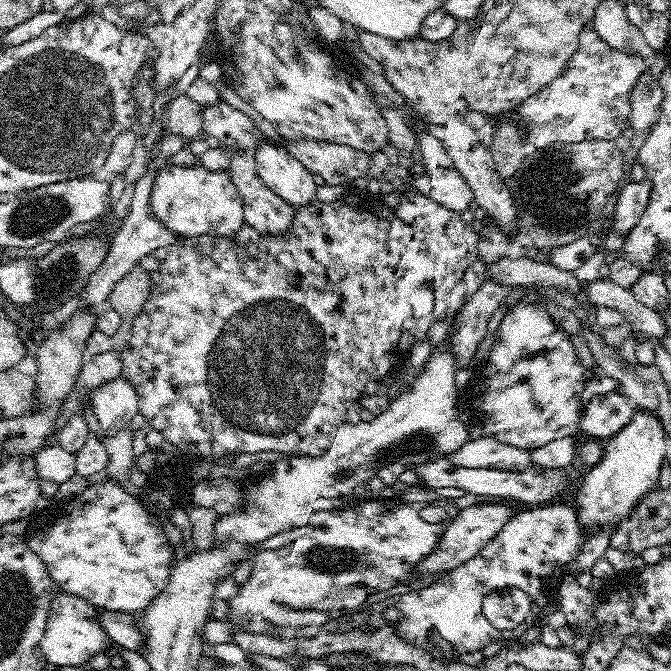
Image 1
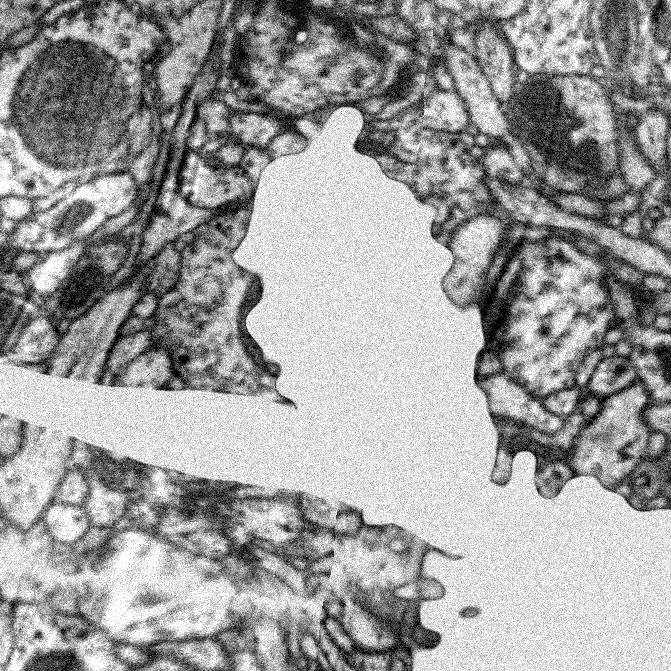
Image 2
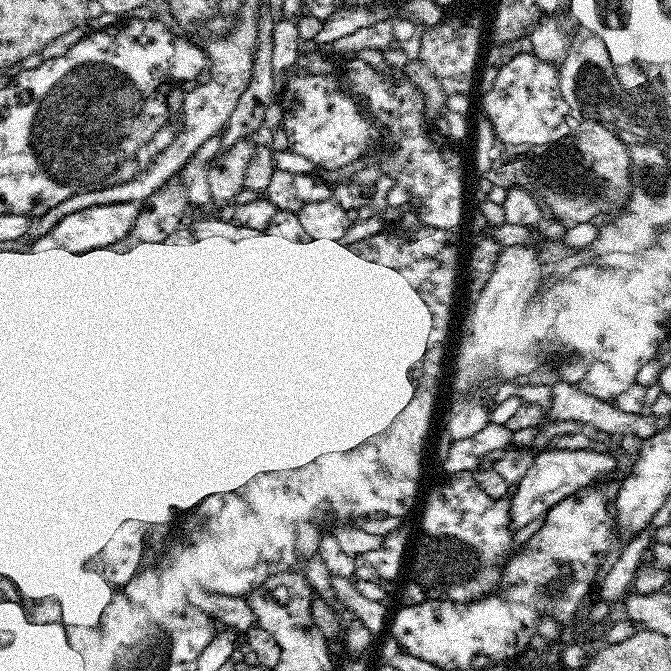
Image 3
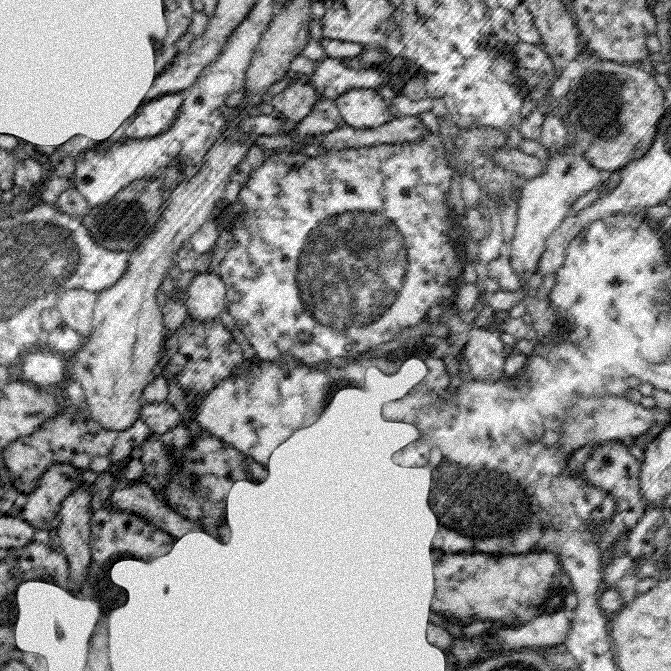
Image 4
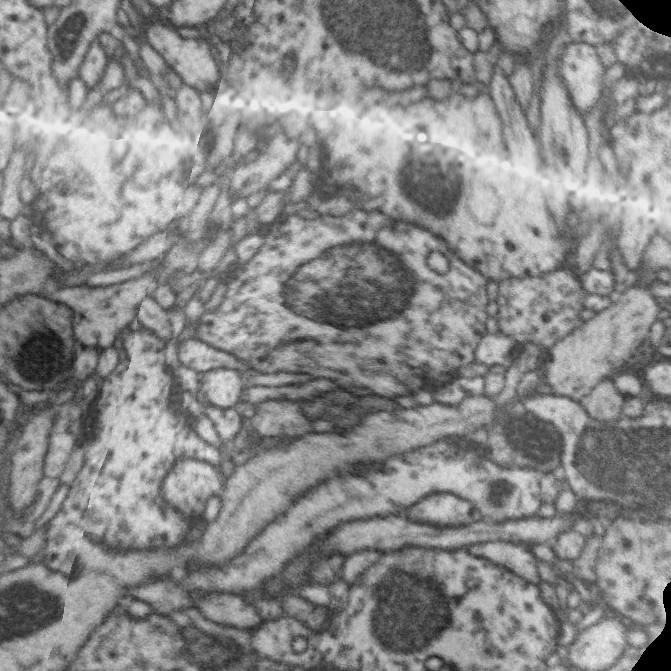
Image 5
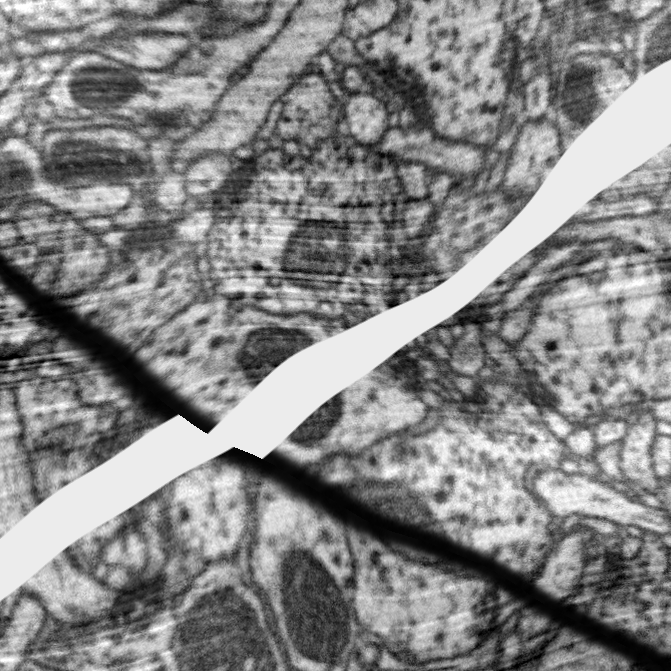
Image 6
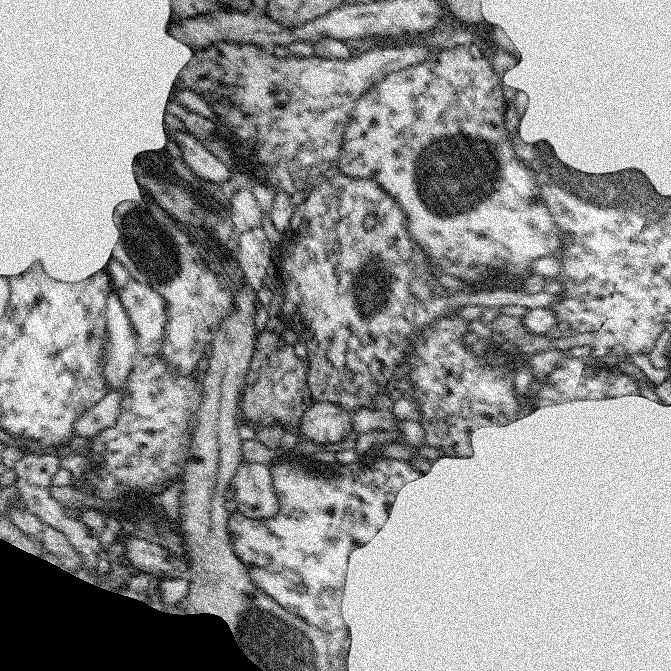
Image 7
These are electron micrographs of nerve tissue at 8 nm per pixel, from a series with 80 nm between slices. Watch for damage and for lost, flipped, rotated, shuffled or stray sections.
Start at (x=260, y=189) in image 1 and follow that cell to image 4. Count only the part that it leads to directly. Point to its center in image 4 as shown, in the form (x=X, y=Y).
(x=326, y=118)

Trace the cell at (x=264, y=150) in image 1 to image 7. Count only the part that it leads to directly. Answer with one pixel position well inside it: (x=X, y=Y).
(x=324, y=423)

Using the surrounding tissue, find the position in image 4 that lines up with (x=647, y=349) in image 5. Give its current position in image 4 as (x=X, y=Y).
(x=76, y=382)

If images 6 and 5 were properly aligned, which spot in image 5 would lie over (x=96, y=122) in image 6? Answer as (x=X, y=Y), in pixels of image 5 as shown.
(x=513, y=465)

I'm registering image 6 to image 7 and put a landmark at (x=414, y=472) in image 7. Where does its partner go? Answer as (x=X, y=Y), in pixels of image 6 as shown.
(x=459, y=135)

